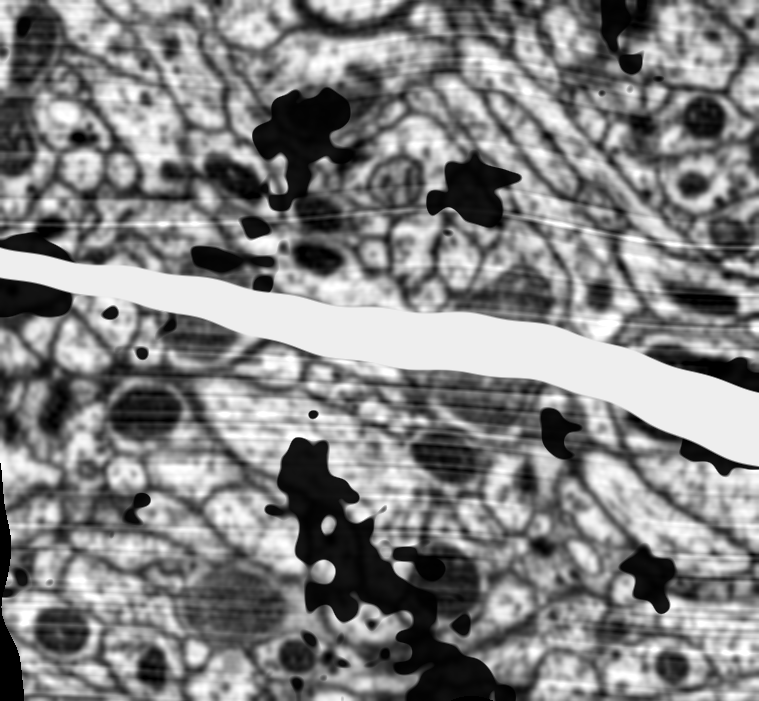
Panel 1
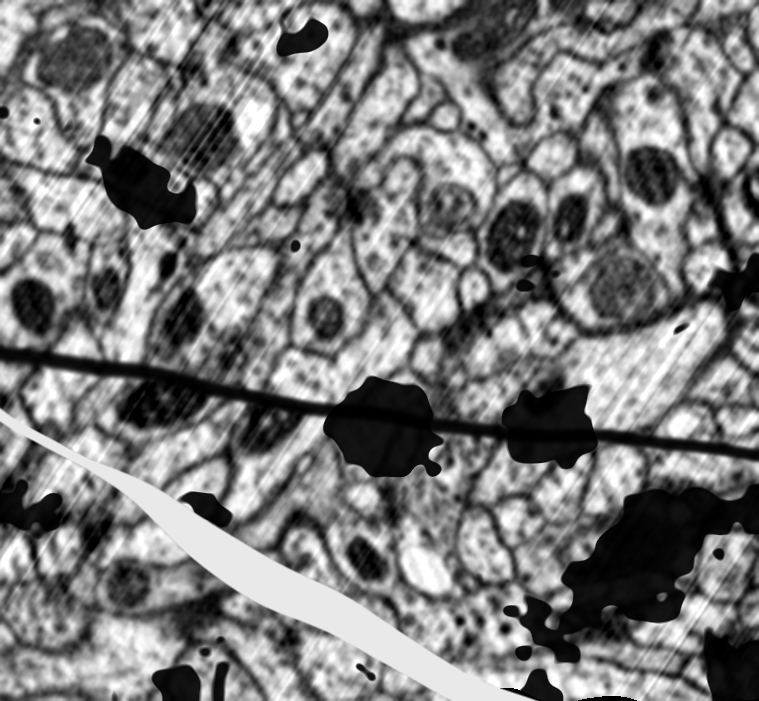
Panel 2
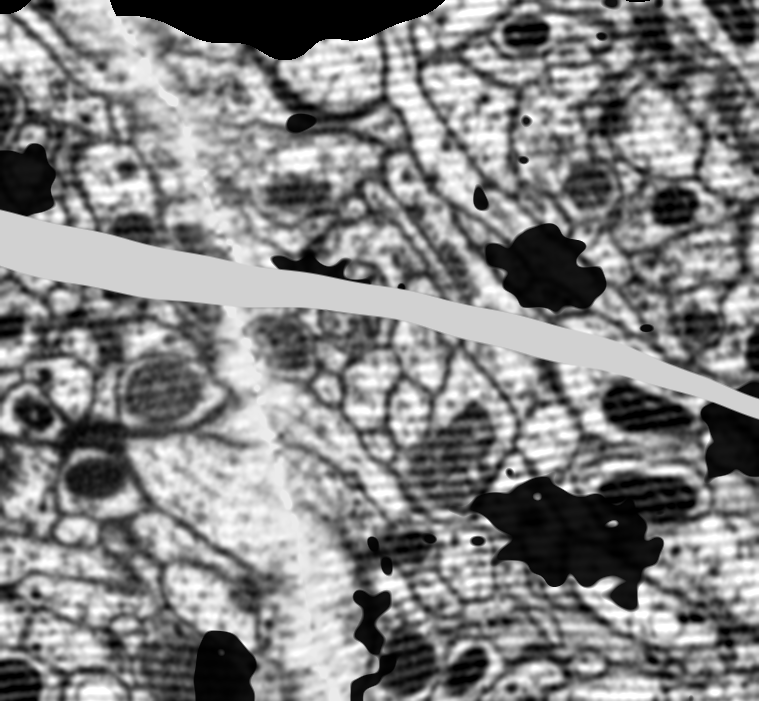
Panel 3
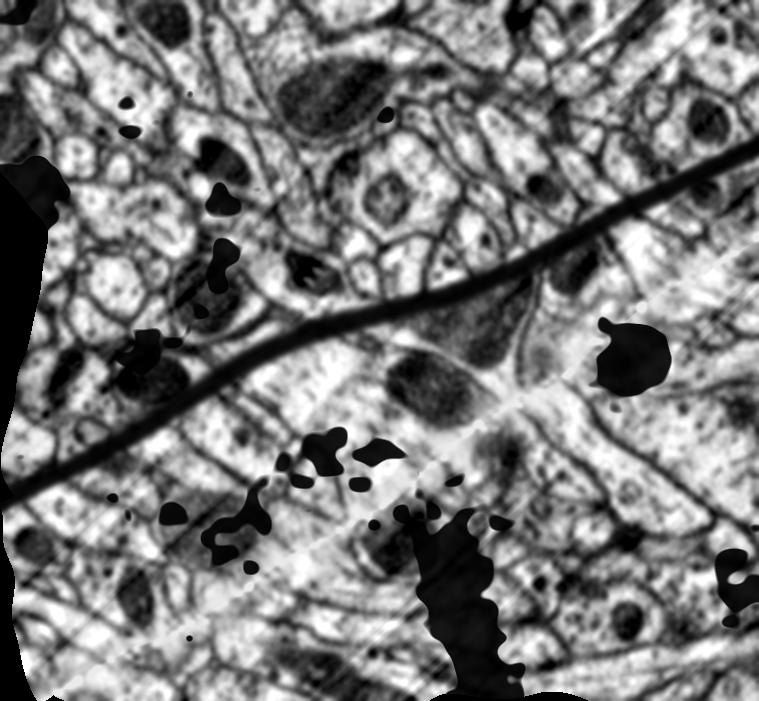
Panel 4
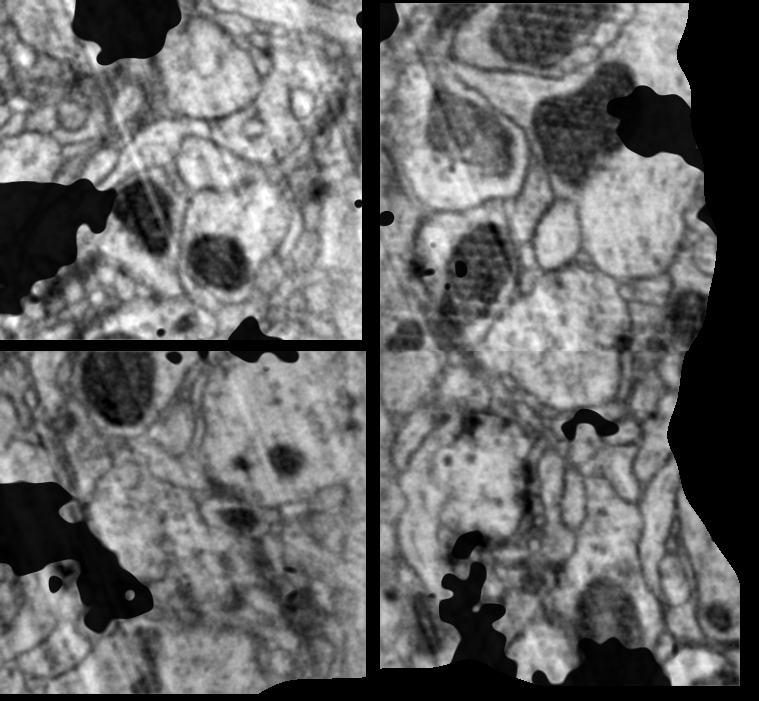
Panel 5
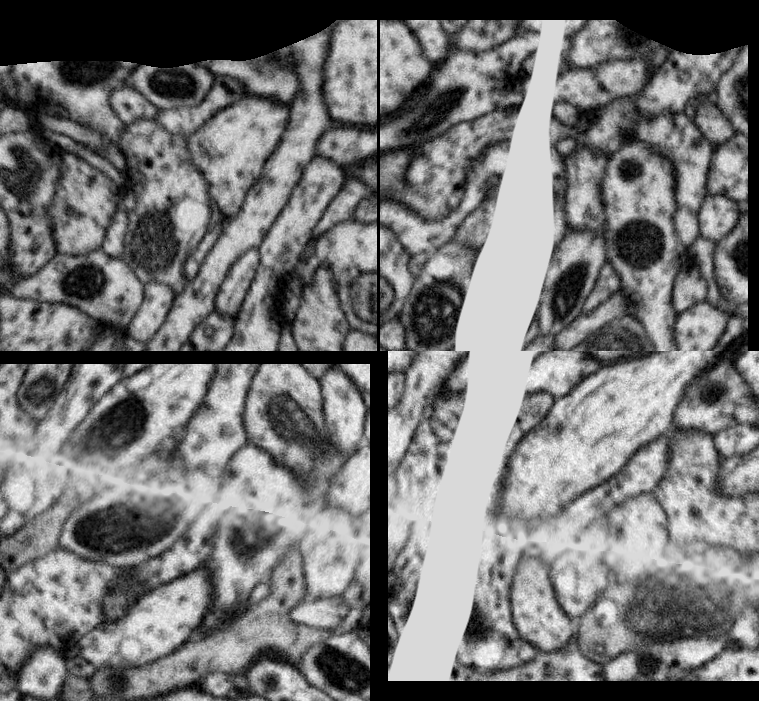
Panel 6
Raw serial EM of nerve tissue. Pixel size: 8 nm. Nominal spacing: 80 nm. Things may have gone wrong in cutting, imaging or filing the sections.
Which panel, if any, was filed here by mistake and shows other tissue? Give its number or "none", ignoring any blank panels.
5

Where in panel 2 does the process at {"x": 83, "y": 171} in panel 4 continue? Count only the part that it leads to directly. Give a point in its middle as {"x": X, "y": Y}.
{"x": 729, "y": 153}

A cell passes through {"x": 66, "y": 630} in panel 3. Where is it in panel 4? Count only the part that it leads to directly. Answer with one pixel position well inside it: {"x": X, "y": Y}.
{"x": 76, "y": 520}

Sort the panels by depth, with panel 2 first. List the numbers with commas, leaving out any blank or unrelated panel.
2, 6, 3, 1, 4

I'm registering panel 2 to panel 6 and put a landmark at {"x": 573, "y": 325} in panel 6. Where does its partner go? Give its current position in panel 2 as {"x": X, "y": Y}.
{"x": 586, "y": 246}

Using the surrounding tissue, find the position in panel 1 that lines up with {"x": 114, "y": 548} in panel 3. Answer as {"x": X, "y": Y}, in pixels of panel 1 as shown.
{"x": 161, "y": 487}

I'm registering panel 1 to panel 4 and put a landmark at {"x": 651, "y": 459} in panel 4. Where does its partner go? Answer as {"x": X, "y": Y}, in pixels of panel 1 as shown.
{"x": 687, "y": 514}

